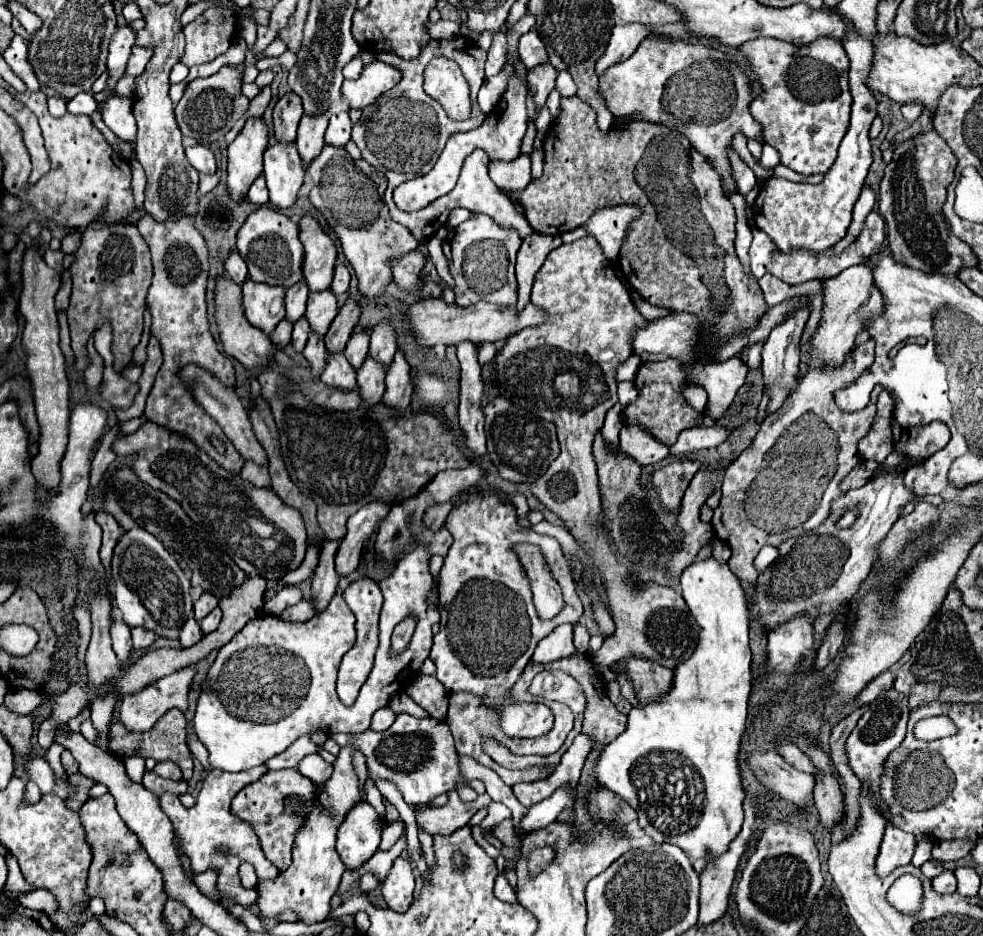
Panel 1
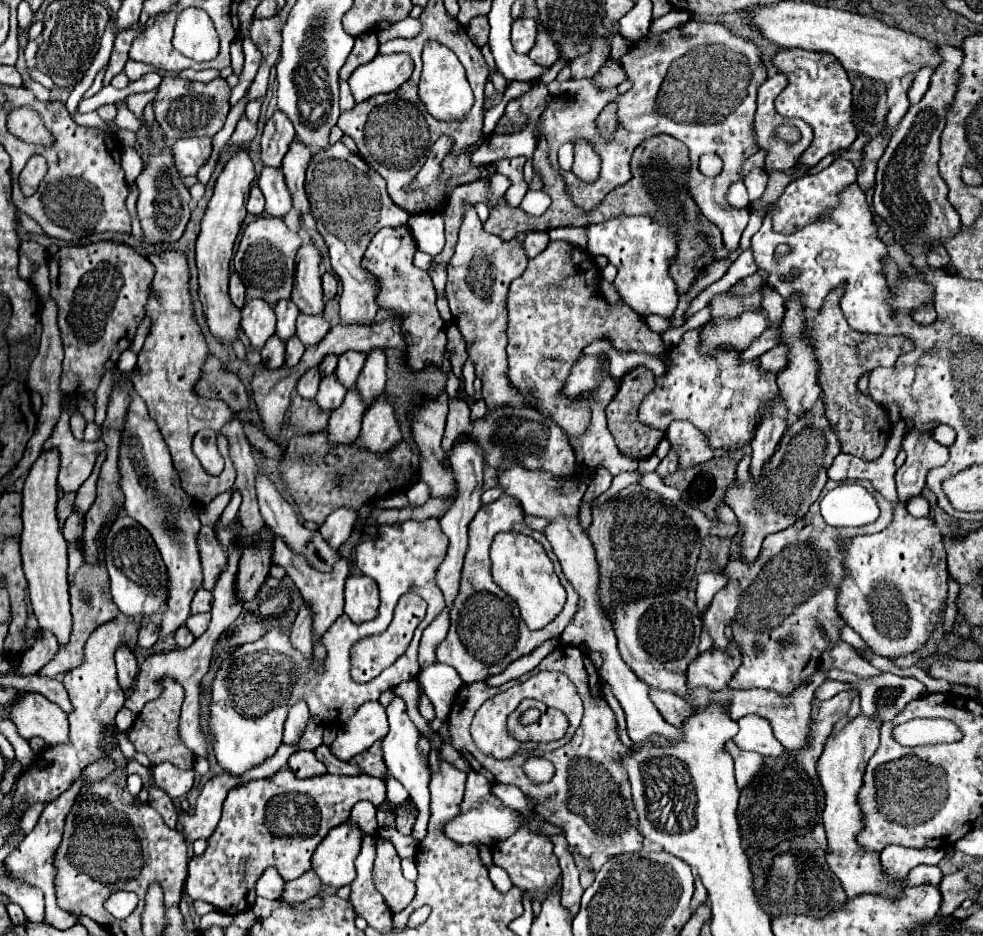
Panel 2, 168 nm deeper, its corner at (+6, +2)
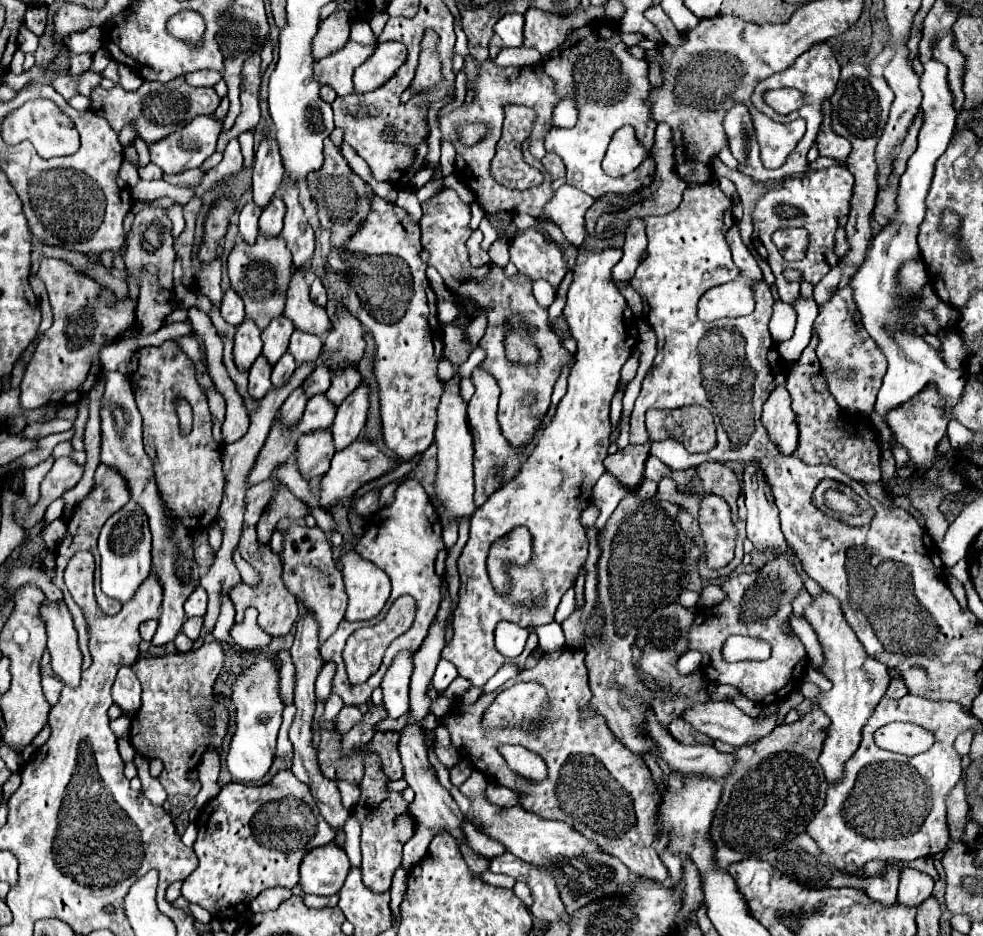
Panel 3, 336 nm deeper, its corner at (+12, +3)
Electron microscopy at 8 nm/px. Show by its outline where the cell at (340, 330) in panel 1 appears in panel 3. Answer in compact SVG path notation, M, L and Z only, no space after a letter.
M317 366L311 372L311 376L305 378L305 382L301 384L301 388L303 388L303 392L305 392L307 398L313 398L317 394L325 394L327 388L329 388L329 384L331 384L331 372L325 366Z

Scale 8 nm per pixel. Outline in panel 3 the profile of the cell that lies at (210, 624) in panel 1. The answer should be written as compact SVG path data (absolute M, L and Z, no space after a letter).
M197 616L187 618L187 622L183 624L183 634L195 642L199 638L199 634L201 634L201 626L203 626L203 618L197 618Z

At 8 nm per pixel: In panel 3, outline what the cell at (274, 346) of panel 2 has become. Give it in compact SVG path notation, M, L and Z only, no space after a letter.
M263 356L255 360L255 364L249 370L249 396L253 400L261 400L269 388L271 388L271 366Z

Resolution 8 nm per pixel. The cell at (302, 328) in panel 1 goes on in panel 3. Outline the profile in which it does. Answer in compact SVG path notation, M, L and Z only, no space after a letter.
M287 352L275 366L273 366L273 374L271 374L271 382L273 382L273 388L279 388L281 384L285 384L289 380L289 376L295 372L297 364L293 360L293 356Z

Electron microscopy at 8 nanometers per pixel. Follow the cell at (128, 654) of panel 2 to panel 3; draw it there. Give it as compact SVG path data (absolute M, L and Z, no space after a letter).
M123 666L117 672L117 678L111 688L111 696L113 702L121 708L123 716L131 718L137 712L137 708L141 706L141 684L131 668Z

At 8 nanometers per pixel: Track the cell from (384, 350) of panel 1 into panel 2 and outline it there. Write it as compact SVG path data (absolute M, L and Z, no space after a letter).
M371 349L357 379L357 389L361 391L365 405L371 405L371 401L383 393L385 381L387 381L387 355L383 349Z

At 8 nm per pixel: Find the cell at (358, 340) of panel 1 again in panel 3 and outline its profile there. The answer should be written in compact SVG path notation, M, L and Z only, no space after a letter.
M345 366L345 370L337 372L337 376L333 376L331 380L331 388L325 392L325 398L337 408L341 406L341 402L361 384L361 376L357 372L355 366Z

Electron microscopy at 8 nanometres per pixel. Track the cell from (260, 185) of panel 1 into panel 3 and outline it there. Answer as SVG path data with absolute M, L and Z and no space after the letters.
M253 202L245 204L245 208L239 214L239 236L245 244L255 244L257 236L259 236L259 228L257 228L257 220L259 220L261 208L257 208Z

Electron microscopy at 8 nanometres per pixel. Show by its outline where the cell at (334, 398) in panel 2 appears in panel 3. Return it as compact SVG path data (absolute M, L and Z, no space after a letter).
M317 394L307 400L303 418L297 424L297 432L309 434L317 430L329 430L333 424L333 416L335 416L333 404L323 394Z

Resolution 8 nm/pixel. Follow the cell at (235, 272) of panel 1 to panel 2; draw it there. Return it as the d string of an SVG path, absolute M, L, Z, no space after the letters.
M235 271L231 273L231 279L229 279L229 295L231 295L231 301L237 307L243 307L243 303L245 303L245 285L241 283L239 275L235 275Z

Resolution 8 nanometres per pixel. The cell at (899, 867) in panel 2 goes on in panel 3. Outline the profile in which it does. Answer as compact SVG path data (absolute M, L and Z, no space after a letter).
M889 860L887 862L887 874L883 876L869 876L867 880L843 876L843 874L833 874L827 882L827 886L839 888L839 886L853 886L863 890L871 900L883 904L883 906L893 906L897 904L897 884L899 884L899 862Z

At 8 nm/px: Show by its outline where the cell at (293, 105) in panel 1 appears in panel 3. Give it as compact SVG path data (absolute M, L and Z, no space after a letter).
M265 136L255 152L253 166L253 202L263 210L283 180L283 164L277 140Z

